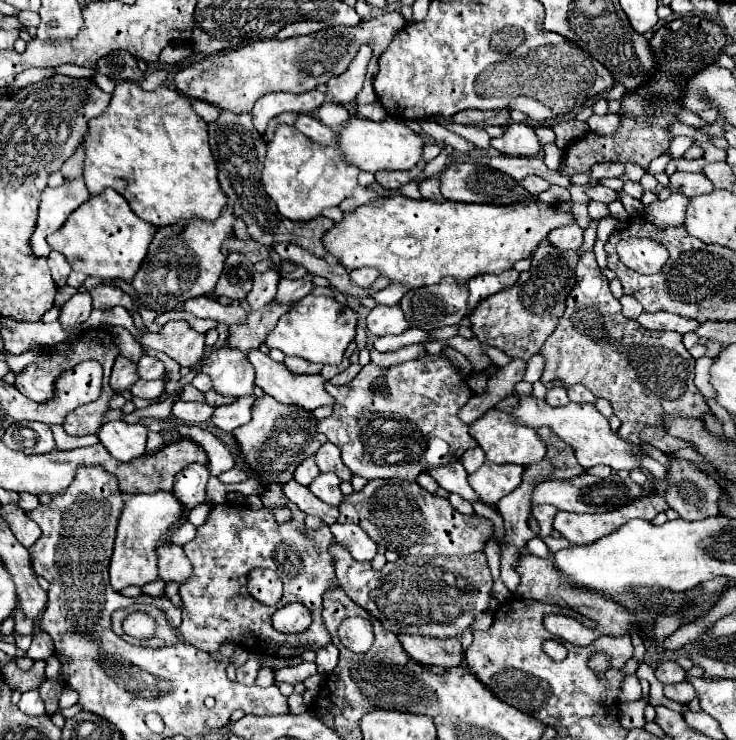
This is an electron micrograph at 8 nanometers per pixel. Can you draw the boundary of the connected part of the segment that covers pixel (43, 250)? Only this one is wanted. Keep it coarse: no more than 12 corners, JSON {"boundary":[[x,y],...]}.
{"boundary":[[81,177],[41,193],[37,225],[29,245],[47,257],[45,237],[87,199]]}

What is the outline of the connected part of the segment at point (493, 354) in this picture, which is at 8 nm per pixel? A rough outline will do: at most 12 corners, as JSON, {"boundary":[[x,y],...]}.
{"boundary":[[487,347],[485,353],[497,367],[511,361],[509,355],[501,353],[497,347]]}

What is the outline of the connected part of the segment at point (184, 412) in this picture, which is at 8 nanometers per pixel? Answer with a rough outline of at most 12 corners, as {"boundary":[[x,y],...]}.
{"boundary":[[207,403],[173,405],[173,417],[185,423],[205,423],[215,407]]}

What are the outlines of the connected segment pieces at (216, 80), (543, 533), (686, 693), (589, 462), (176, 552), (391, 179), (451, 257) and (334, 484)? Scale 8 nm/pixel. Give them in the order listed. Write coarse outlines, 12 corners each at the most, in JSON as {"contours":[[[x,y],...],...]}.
{"contours":[[[397,11],[355,27],[261,39],[177,73],[187,97],[233,113],[305,93],[385,51]],[[533,505],[533,515],[541,525],[541,539],[549,537],[557,507]],[[687,681],[665,685],[665,697],[691,703],[695,689]],[[533,395],[511,411],[551,427],[585,469],[641,469],[647,453],[621,439],[595,405],[551,407]],[[181,545],[157,549],[159,577],[183,583],[191,563]],[[425,161],[411,171],[377,171],[375,179],[385,189],[399,189],[419,179]],[[385,197],[323,237],[349,271],[419,289],[503,273],[573,221]],[[319,473],[311,493],[329,505],[339,505],[343,493],[335,473]]]}

